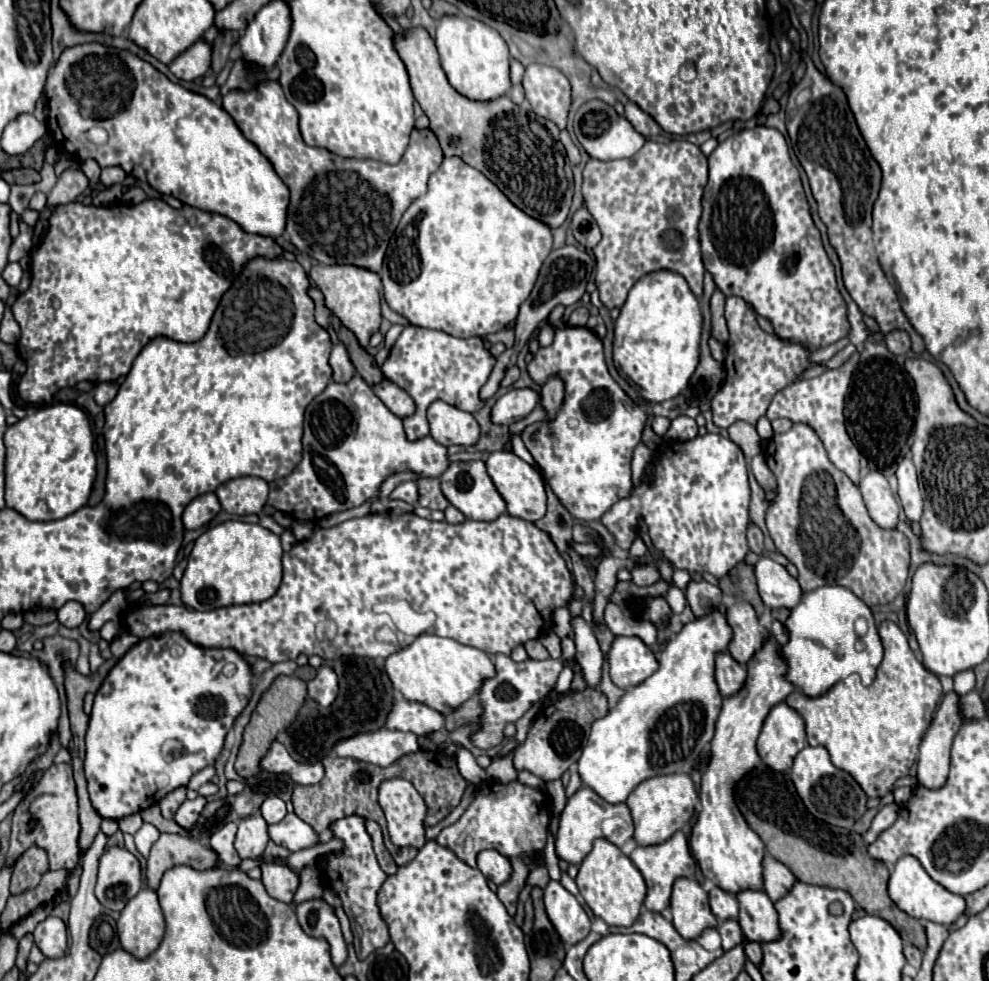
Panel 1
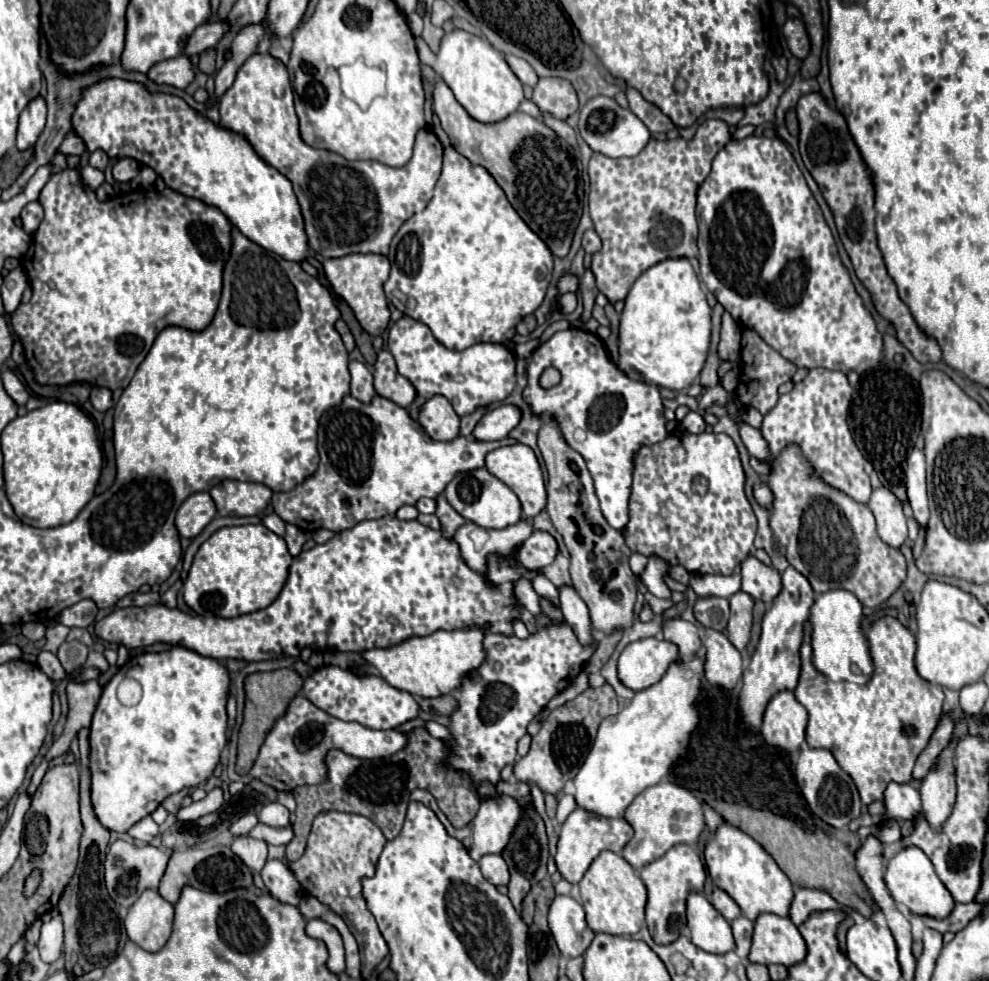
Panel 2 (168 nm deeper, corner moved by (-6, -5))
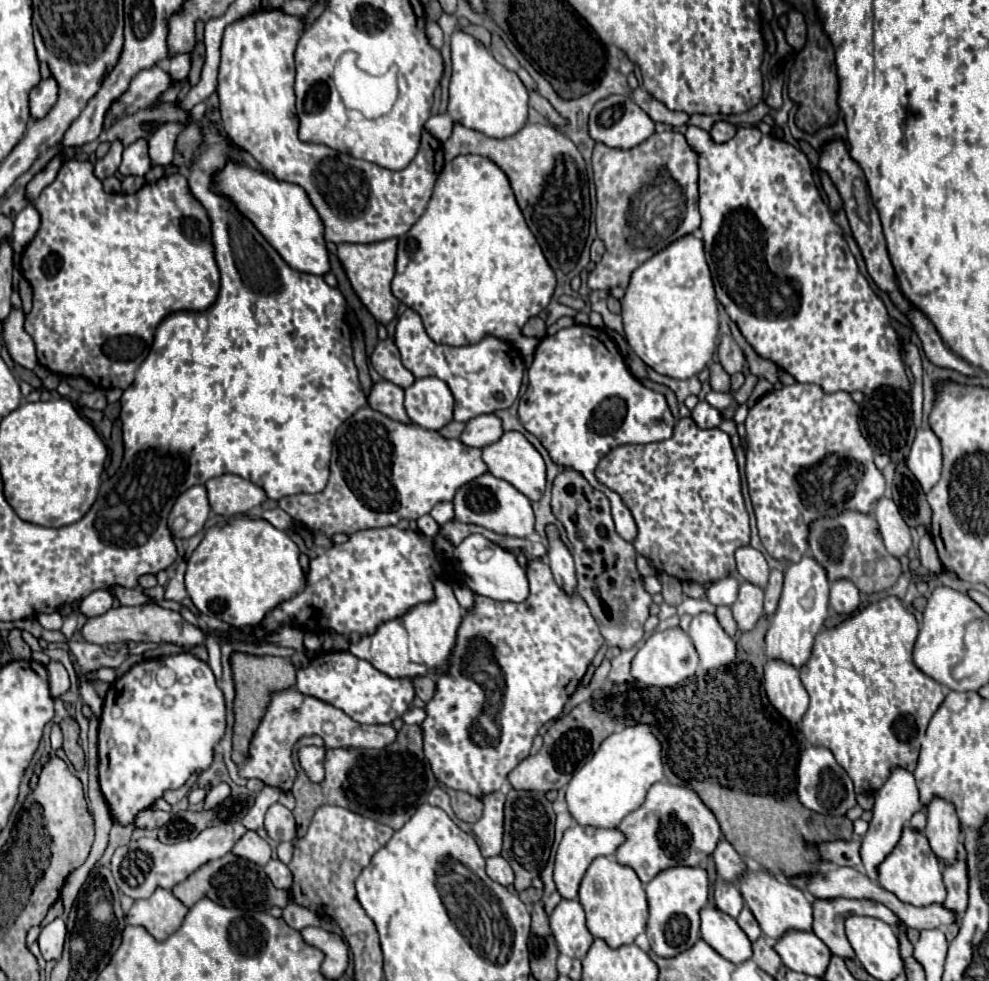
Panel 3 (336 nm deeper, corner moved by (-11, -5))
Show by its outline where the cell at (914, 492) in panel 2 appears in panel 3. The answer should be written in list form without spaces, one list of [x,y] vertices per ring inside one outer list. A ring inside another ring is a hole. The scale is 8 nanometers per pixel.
[[[929,428],[917,430],[907,466],[925,492],[929,492],[941,478],[941,464],[943,464],[943,454],[941,454],[939,438]]]

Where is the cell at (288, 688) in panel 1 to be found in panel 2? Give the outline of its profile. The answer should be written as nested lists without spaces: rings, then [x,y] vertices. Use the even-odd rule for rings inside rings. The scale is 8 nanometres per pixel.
[[[288,668],[274,670],[274,672],[256,672],[246,678],[246,710],[244,710],[244,722],[240,728],[240,736],[238,736],[236,774],[246,776],[250,772],[268,732],[272,730],[274,722],[288,712],[292,698],[302,690],[302,684],[304,680],[294,670],[288,670]]]

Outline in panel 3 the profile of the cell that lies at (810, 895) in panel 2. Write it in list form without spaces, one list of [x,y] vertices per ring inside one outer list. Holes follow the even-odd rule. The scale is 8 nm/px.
[[[815,900],[813,902],[813,932],[831,948],[835,956],[841,956],[843,960],[855,960],[853,948],[847,942],[845,936],[845,918],[859,914],[859,916],[873,916],[889,926],[897,928],[901,920],[883,904],[873,900]]]

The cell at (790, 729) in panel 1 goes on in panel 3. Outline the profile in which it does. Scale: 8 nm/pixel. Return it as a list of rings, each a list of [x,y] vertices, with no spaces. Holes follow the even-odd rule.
[[[767,658],[765,662],[765,692],[773,708],[789,722],[797,724],[809,706],[809,696],[801,684],[799,670],[783,660]]]

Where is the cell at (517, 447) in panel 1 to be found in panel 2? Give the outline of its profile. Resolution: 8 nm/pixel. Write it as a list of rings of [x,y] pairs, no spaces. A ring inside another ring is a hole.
[[[344,396],[342,404],[330,408],[320,418],[318,470],[292,490],[274,494],[272,506],[284,522],[304,532],[318,528],[342,532],[366,518],[396,514],[400,506],[416,504],[422,496],[436,498],[458,472],[482,468],[490,450],[508,444],[516,444],[516,440],[476,442],[460,436],[452,442],[434,442],[424,428],[394,402],[374,396],[370,404],[362,404],[352,396]]]

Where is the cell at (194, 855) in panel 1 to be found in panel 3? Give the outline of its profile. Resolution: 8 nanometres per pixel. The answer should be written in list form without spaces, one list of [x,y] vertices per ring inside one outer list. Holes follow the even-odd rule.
[[[225,854],[223,858],[211,860],[205,866],[201,866],[185,882],[177,884],[173,888],[173,894],[183,904],[187,904],[187,908],[191,908],[201,898],[211,898],[213,902],[225,908],[241,908],[255,912],[271,912],[271,908],[285,908],[289,902],[289,892],[275,888],[261,866],[233,854]]]

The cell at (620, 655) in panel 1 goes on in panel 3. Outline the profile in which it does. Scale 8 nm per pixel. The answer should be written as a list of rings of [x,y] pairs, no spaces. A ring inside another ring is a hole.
[[[679,626],[675,628],[667,628],[667,630],[657,630],[653,632],[645,642],[643,646],[639,648],[637,656],[633,658],[633,676],[647,684],[647,686],[675,686],[683,680],[687,680],[689,676],[695,674],[699,666],[699,656],[697,656],[697,650],[693,648],[693,642],[689,638],[687,632],[683,632]]]

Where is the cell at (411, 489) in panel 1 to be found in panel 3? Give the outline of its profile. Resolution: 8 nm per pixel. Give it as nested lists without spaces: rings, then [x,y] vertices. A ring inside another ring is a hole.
[[[441,502],[441,504],[437,504],[433,510],[431,510],[431,516],[433,516],[433,520],[437,522],[437,524],[445,524],[445,522],[449,522],[449,520],[453,520],[453,504],[451,502]]]

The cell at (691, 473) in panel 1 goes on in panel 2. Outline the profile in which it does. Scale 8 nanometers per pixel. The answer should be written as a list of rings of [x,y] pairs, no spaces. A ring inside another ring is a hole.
[[[670,434],[666,440],[644,446],[634,460],[634,482],[630,494],[630,520],[624,540],[632,552],[656,554],[670,566],[682,564],[692,574],[730,576],[744,556],[750,556],[756,536],[756,516],[744,492],[746,474],[728,434]]]

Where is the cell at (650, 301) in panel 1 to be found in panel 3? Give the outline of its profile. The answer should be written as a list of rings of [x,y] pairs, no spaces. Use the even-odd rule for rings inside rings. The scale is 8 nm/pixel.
[[[695,234],[675,240],[673,244],[669,244],[669,248],[663,248],[661,252],[653,254],[647,262],[643,262],[631,274],[621,306],[623,306],[621,310],[623,330],[629,346],[655,372],[677,380],[687,380],[699,374],[707,366],[707,362],[713,358],[713,352],[717,348],[717,334],[719,334],[717,298],[715,298],[711,272],[705,260],[703,240],[697,238]]]

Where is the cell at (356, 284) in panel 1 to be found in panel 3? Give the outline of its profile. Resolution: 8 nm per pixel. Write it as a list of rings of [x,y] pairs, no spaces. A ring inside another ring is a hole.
[[[389,238],[383,242],[373,244],[341,244],[337,256],[351,280],[353,290],[361,298],[361,302],[369,308],[377,322],[389,324],[399,308],[399,300],[391,294],[391,280],[395,274],[395,252],[397,252],[397,238]]]

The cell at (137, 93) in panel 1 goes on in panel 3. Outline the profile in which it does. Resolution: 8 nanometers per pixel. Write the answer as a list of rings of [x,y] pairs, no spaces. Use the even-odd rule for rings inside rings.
[[[227,162],[227,166],[215,174],[215,190],[237,204],[241,214],[255,224],[291,268],[315,276],[325,276],[331,270],[321,218],[301,186],[275,180],[265,172],[255,172],[243,162]]]

